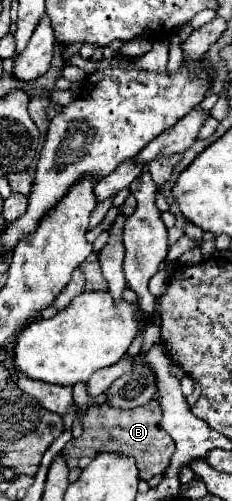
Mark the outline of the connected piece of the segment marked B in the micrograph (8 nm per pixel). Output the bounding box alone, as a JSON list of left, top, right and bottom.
[64,400,176,480]

